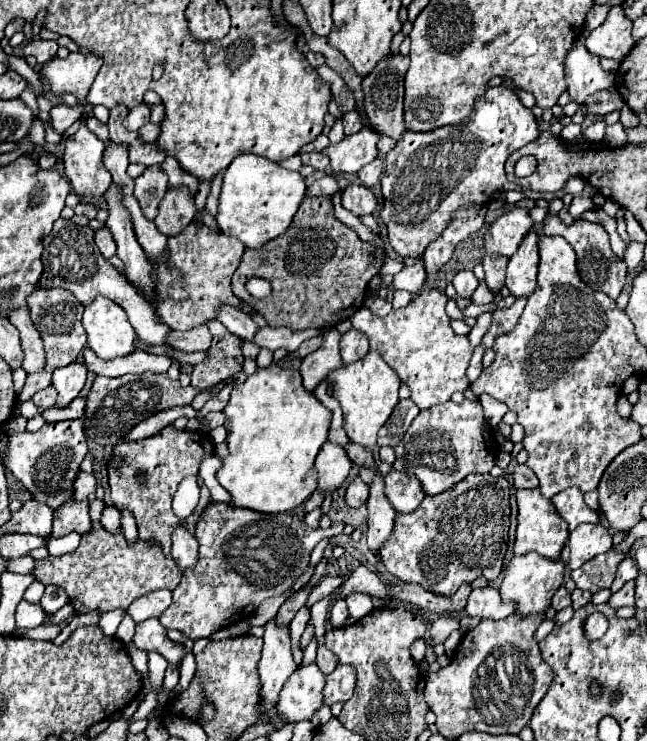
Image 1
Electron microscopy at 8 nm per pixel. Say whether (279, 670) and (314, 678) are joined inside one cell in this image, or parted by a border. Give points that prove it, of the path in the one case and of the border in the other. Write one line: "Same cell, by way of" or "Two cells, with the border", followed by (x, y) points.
Two cells, with the border (276, 707), (280, 698), (281, 688), (284, 688), (287, 678), (297, 670), (298, 666)

